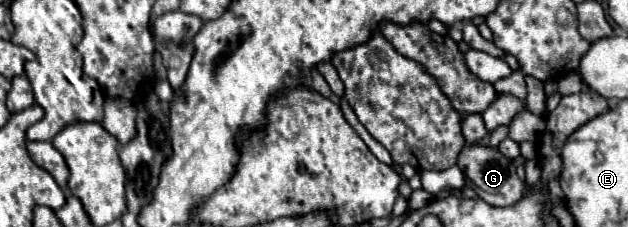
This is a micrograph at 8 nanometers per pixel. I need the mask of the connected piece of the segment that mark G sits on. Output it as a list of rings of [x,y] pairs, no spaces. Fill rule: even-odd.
[[[466,145],[458,157],[458,165],[462,167],[466,179],[470,179],[470,183],[466,185],[470,185],[490,205],[508,207],[520,201],[524,195],[524,183],[518,179],[514,165],[498,149],[490,149],[484,145]]]

